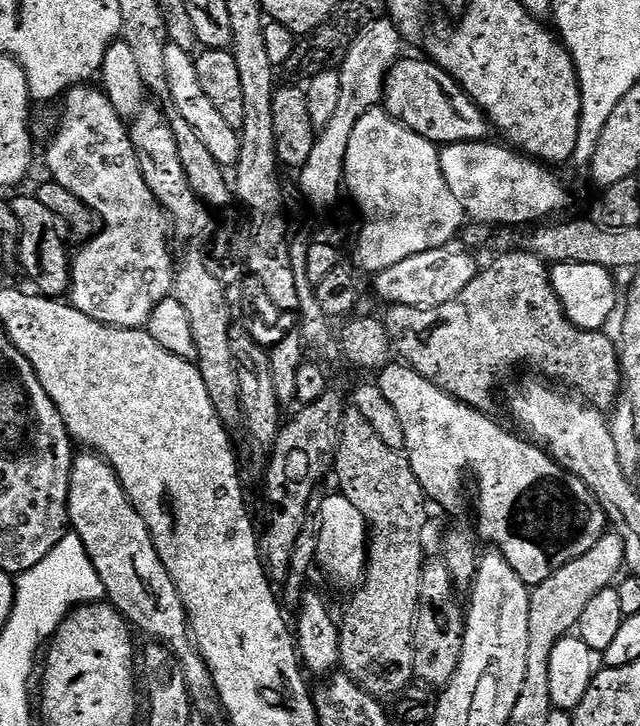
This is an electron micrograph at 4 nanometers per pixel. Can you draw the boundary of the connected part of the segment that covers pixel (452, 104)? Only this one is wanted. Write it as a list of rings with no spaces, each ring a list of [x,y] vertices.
[[[401,58],[388,71],[384,80],[384,111],[437,146],[487,141],[490,125],[481,108],[460,89],[451,74],[443,72],[431,59],[423,59]]]

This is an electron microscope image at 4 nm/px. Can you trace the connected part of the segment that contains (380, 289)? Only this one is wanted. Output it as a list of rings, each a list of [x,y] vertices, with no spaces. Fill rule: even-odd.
[[[452,246],[431,248],[422,254],[405,258],[403,262],[398,262],[398,266],[375,273],[377,294],[388,300],[384,302],[389,305],[401,304],[415,308],[433,308],[451,300],[459,300],[462,290],[466,290],[466,286],[470,286],[476,277],[478,265],[468,257],[471,255],[467,251],[455,252],[454,249]]]

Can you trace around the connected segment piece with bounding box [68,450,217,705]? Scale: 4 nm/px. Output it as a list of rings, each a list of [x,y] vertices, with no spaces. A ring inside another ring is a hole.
[[[91,450],[81,453],[73,459],[70,470],[68,522],[71,531],[82,538],[90,562],[94,570],[98,570],[98,578],[102,578],[107,603],[117,608],[133,629],[141,628],[146,635],[152,636],[148,638],[163,644],[176,655],[188,694],[197,705],[215,701],[216,687],[196,648],[196,641],[188,631],[188,615],[182,606],[182,598],[166,566],[162,566],[162,558],[158,558],[158,550],[146,522],[142,522],[142,514],[138,514],[130,502],[107,460]]]

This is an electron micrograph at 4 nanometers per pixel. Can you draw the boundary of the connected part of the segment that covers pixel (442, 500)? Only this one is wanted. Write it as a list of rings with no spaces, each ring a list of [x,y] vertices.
[[[403,362],[385,364],[379,369],[378,376],[382,398],[386,398],[390,406],[394,406],[394,414],[398,414],[398,422],[402,422],[402,451],[407,456],[410,470],[414,470],[414,478],[418,478],[425,497],[433,505],[458,507],[460,491],[464,488],[464,472],[472,471],[472,476],[476,479],[475,527],[479,539],[483,543],[485,540],[488,546],[502,553],[506,562],[514,566],[514,574],[518,574],[524,584],[535,586],[546,582],[550,574],[562,570],[562,566],[574,562],[574,558],[582,558],[582,554],[586,554],[586,550],[594,547],[598,538],[604,536],[609,527],[608,519],[594,494],[590,494],[586,482],[567,472],[539,444],[515,431],[507,432],[498,421],[488,417],[487,411],[472,408],[446,394],[438,386],[434,386],[434,382],[422,378],[422,374]]]

